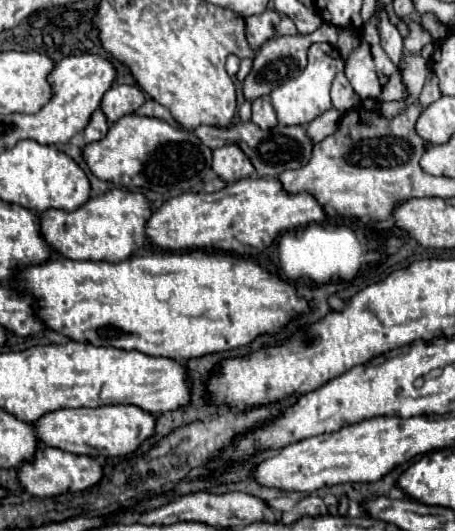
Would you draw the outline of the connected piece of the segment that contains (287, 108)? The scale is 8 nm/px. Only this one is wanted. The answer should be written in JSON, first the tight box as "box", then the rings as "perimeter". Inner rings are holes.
{"box":[269,43,345,125],"perimeter":[[[329,43],[311,45],[307,53],[307,67],[303,69],[303,73],[293,77],[293,81],[287,81],[285,85],[279,85],[269,95],[279,123],[281,125],[305,125],[313,121],[315,117],[319,117],[321,113],[325,113],[327,109],[331,109],[331,97],[329,97],[331,83],[335,75],[343,71],[343,67],[345,67],[345,61],[341,59],[337,47]]]}

